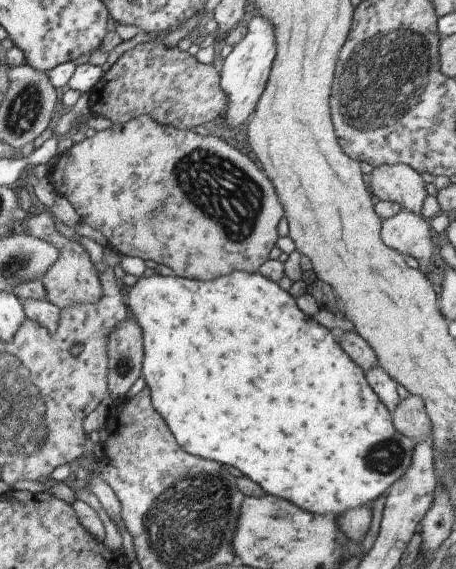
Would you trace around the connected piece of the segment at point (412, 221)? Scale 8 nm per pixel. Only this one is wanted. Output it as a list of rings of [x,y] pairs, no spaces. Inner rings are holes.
[[[400,210],[396,215],[381,220],[381,242],[404,257],[414,257],[418,269],[425,275],[432,255],[429,224],[413,212]]]

